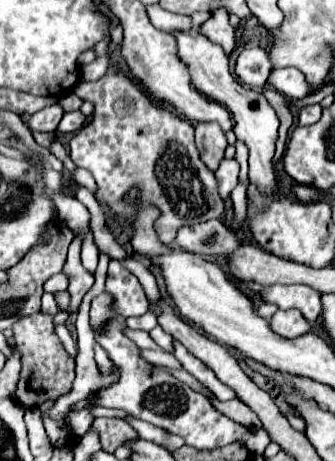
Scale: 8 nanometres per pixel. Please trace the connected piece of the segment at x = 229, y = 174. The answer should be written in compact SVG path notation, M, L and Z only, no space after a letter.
M223 158L219 168L215 170L215 178L219 182L219 194L221 194L221 200L227 202L233 188L237 186L237 176L239 176L239 164L237 160L227 160Z

